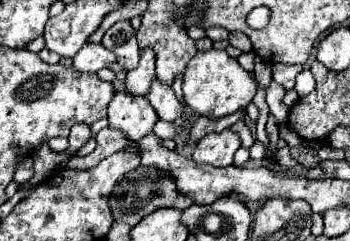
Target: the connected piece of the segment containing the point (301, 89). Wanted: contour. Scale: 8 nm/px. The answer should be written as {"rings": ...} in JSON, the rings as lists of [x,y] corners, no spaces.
{"rings":[[[303,69],[303,71],[297,75],[295,91],[299,93],[299,97],[305,97],[305,95],[309,95],[313,89],[315,89],[315,79],[313,79],[313,73],[311,73],[309,69]]]}

